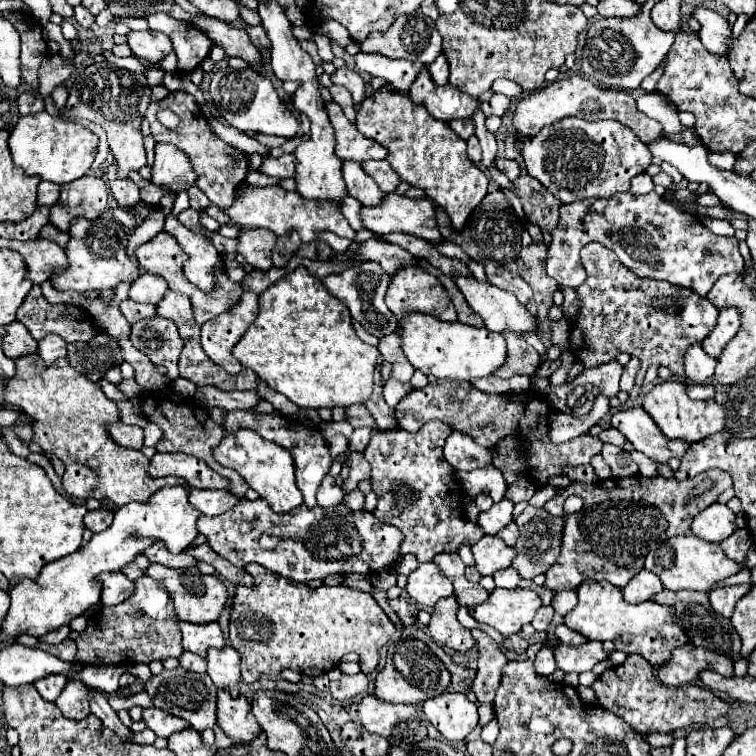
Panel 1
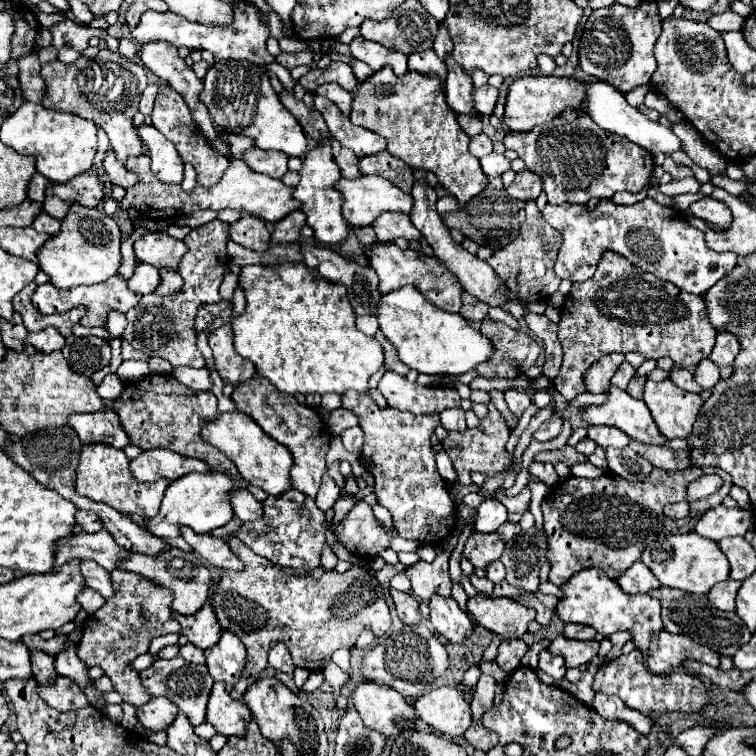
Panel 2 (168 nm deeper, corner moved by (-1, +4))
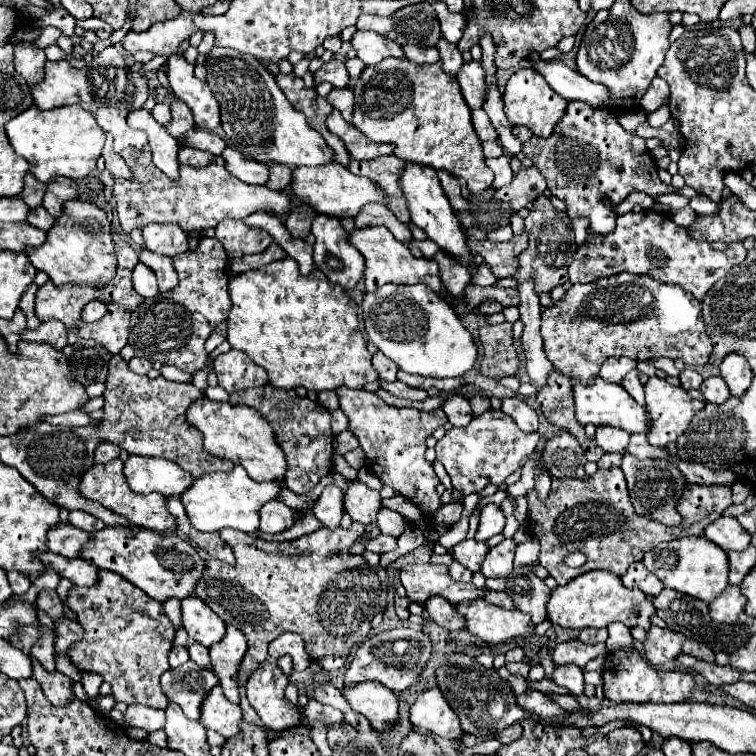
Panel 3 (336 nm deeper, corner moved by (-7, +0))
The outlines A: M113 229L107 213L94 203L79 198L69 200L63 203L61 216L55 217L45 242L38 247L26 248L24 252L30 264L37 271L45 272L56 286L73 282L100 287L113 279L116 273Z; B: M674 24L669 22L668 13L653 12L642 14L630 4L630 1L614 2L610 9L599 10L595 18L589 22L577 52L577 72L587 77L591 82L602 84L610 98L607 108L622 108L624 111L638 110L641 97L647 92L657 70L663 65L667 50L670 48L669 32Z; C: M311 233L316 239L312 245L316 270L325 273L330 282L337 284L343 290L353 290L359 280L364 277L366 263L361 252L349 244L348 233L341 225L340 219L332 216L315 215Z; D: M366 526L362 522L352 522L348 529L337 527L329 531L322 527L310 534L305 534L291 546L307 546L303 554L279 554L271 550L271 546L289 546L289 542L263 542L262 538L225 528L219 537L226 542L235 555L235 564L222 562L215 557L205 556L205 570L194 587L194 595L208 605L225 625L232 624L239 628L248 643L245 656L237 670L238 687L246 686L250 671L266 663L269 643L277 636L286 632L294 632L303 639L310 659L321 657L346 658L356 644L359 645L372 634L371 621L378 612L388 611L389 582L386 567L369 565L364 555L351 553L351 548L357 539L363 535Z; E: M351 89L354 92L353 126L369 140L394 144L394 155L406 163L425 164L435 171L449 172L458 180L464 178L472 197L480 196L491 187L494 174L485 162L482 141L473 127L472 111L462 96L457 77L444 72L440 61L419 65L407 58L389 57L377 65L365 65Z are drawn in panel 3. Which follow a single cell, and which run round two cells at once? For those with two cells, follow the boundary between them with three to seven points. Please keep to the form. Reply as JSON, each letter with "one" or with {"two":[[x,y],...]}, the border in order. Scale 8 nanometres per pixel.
{"A":"one","B":"one","C":"one","D":"one","E":"one"}

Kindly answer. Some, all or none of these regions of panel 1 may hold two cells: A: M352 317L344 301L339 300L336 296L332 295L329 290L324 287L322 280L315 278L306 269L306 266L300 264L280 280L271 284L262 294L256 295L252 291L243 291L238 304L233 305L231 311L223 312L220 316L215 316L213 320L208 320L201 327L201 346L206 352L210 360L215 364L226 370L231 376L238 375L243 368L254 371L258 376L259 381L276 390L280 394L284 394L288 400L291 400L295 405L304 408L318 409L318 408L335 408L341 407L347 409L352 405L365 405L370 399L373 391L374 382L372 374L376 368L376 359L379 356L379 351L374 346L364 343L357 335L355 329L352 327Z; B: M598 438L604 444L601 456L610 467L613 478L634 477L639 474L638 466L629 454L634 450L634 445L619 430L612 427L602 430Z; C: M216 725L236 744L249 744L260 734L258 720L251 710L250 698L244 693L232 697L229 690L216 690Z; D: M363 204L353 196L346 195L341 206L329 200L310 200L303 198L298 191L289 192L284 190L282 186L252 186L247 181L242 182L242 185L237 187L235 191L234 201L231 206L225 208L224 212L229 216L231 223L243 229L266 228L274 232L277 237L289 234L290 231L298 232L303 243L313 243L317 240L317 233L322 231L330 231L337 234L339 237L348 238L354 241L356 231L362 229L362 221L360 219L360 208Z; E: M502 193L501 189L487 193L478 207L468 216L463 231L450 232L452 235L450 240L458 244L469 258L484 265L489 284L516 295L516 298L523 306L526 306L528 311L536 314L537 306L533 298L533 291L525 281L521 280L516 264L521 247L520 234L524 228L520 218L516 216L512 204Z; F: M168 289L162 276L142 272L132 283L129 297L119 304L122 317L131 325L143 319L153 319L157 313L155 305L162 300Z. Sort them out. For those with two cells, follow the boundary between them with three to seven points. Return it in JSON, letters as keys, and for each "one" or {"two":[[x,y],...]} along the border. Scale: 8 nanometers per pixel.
{"A":{"two":[[259,295],[255,320],[231,350],[233,357],[243,367]]},"B":{"two":[[604,444],[611,443],[629,452]]},"C":"one","D":{"two":[[340,206],[341,214],[355,231]]},"E":"one","F":{"two":[[129,296],[134,301],[152,303],[154,305]]}}

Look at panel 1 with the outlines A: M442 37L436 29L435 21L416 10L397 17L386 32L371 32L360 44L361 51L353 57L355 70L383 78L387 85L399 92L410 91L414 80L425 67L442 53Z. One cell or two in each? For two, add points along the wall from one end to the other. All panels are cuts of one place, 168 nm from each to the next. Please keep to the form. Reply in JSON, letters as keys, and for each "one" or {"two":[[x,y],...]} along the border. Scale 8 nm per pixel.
{"A":{"two":[[361,51],[378,53],[390,58],[417,59],[425,66]]}}

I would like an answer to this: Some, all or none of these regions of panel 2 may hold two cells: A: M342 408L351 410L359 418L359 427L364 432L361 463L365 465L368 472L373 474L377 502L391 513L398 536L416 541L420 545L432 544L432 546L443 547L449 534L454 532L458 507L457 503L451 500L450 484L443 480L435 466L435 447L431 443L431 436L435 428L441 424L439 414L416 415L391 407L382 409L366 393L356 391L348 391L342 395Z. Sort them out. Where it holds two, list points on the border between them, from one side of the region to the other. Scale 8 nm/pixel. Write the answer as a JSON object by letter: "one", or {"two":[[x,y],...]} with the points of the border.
{"A":"one"}

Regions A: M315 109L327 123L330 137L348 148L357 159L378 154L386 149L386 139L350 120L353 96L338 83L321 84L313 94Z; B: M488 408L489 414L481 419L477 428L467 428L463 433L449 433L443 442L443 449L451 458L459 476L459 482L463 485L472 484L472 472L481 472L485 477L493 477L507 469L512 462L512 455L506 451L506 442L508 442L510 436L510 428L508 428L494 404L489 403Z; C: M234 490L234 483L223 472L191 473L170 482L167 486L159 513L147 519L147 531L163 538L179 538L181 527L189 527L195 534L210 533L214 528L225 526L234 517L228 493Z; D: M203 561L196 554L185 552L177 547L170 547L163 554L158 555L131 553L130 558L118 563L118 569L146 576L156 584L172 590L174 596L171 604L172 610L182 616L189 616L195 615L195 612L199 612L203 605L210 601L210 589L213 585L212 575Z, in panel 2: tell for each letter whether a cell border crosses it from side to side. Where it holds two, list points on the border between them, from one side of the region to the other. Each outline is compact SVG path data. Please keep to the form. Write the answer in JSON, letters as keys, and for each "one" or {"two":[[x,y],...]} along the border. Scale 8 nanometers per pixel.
{"A":{"two":[[315,93],[327,97],[349,116]]},"B":"one","C":"one","D":"one"}

